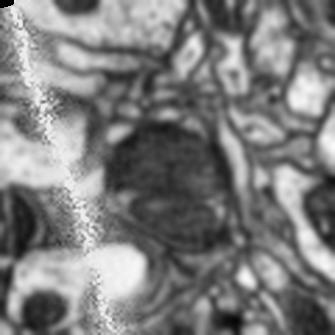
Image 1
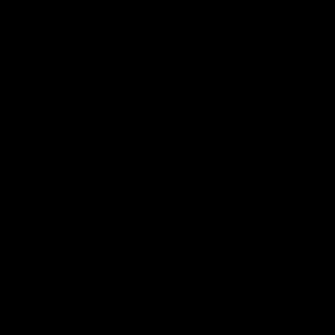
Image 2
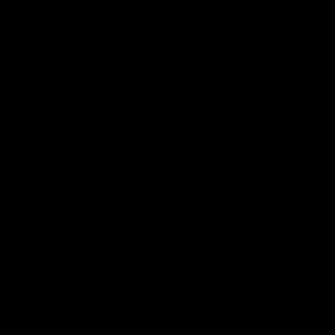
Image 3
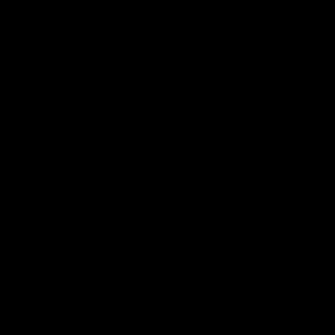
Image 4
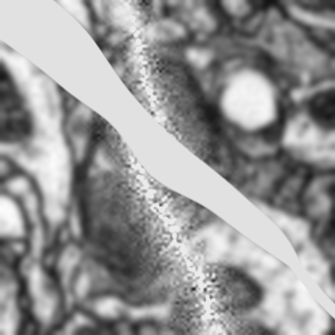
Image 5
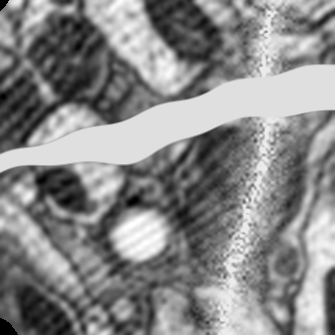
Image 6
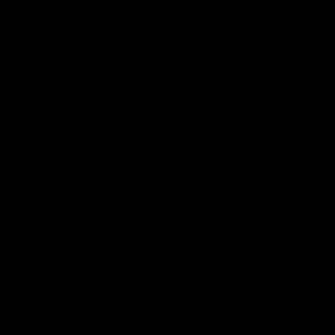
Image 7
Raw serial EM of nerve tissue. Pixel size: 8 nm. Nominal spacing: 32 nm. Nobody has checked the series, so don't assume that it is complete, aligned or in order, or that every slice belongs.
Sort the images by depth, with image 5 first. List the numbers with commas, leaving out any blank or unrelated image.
5, 6, 1

